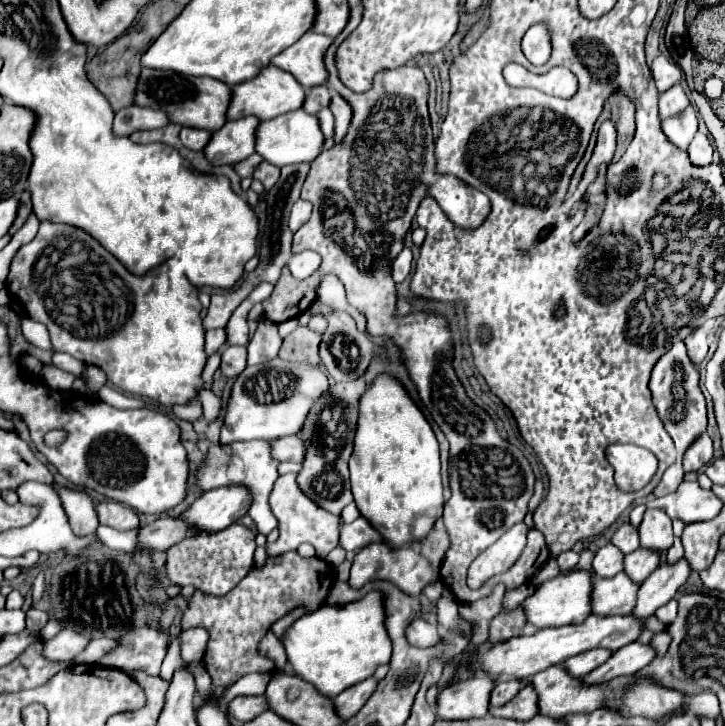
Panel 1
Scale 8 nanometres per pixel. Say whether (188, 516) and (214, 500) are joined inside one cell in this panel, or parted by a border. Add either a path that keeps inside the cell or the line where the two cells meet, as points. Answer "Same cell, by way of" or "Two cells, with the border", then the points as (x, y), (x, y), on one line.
Same cell, by way of (201, 512)

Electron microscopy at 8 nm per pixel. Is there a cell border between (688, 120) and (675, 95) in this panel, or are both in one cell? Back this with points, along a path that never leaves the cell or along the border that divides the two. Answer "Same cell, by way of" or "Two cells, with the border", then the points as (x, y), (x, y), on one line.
Two cells, with the border (661, 119), (670, 117), (671, 115), (679, 114), (680, 112), (682, 112), (682, 110), (684, 110), (684, 108), (687, 108), (689, 106), (690, 102)

